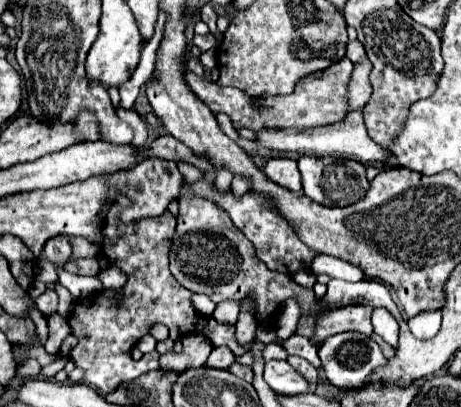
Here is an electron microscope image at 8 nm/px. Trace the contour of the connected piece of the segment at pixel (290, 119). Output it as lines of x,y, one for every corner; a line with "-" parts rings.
343,58
337,64
329,66
327,70
309,74
307,78
299,80
299,86
295,86
295,92
289,96
261,96
261,98
251,98
243,94
241,90
235,88
223,88
207,78
199,78
193,72
187,70
185,80
191,86
191,90
211,108
213,114
225,112
235,128
251,128
251,130
261,130
261,128
313,128
313,126
327,126
333,122
339,122
347,114
347,82
351,78
353,64

